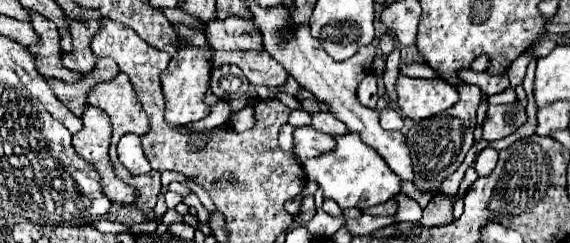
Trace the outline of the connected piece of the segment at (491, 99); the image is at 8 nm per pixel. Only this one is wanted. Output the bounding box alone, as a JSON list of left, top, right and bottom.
[487,87,517,105]

